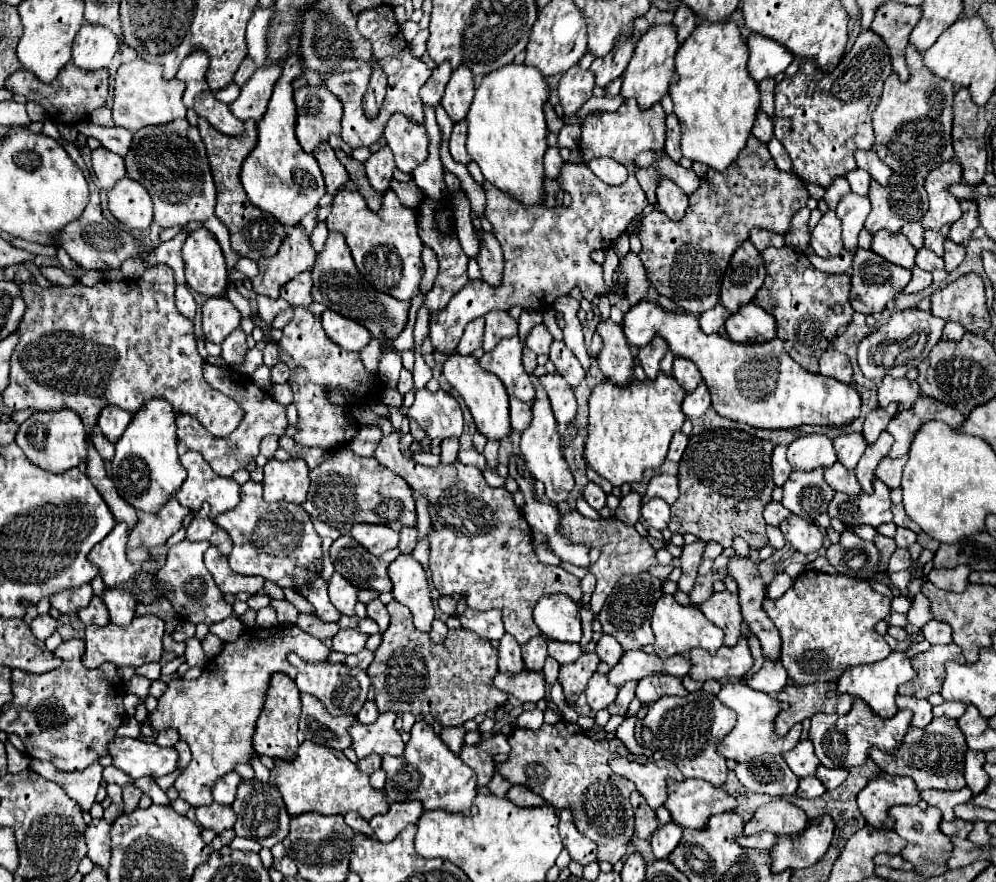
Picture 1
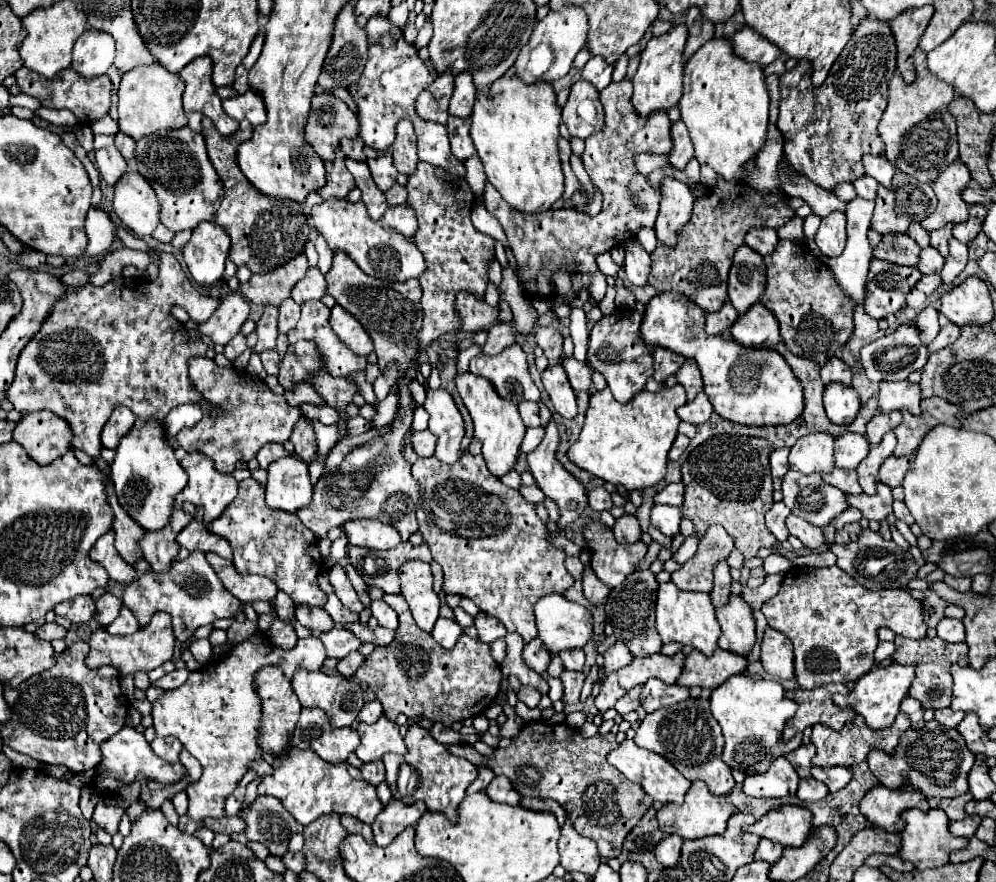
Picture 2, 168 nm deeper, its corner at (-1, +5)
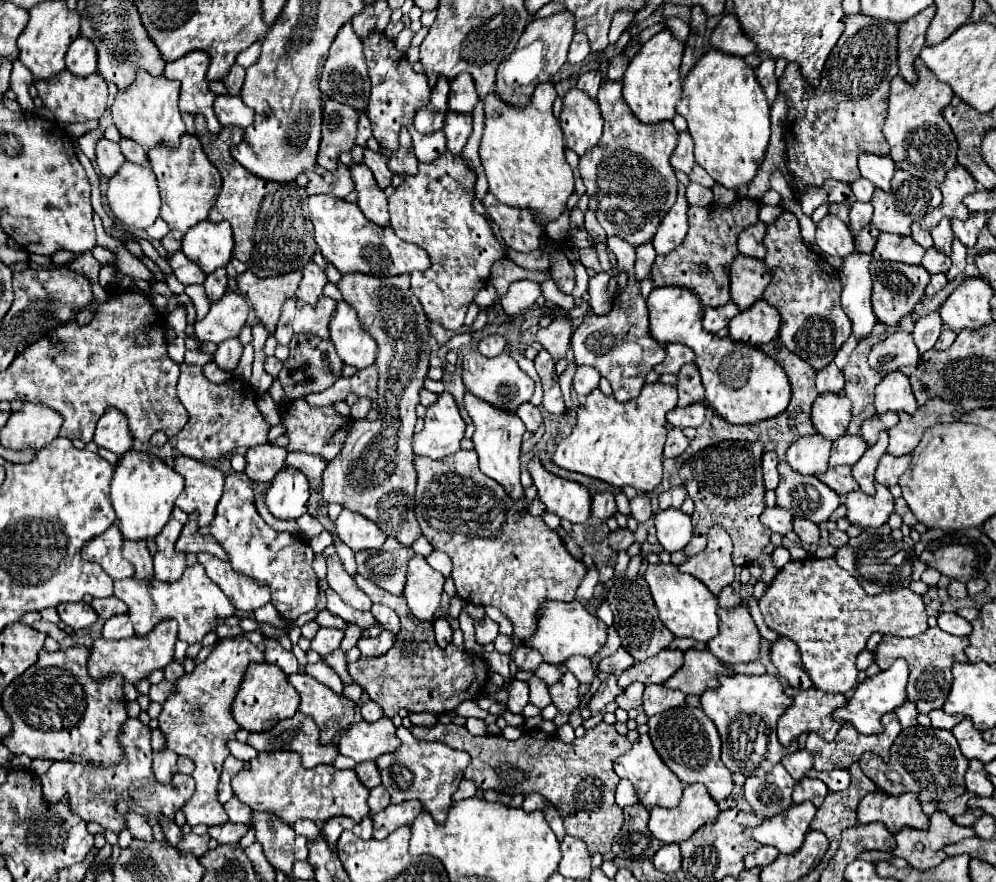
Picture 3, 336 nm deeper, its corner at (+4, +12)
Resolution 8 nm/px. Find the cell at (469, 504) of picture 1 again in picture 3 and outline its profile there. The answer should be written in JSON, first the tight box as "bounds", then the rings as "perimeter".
{"bounds":[415,451,587,641],"perimeter":[[[457,451],[457,453],[441,459],[441,461],[433,461],[429,457],[415,457],[415,469],[417,469],[417,477],[419,477],[417,479],[417,495],[415,495],[415,517],[419,521],[419,527],[421,527],[423,535],[425,535],[425,539],[433,545],[433,549],[443,551],[443,553],[447,553],[451,557],[451,561],[453,561],[453,581],[455,581],[455,587],[457,587],[457,595],[463,601],[473,603],[473,605],[493,605],[493,607],[497,607],[499,611],[503,611],[511,619],[513,629],[515,629],[515,637],[519,637],[523,641],[523,639],[529,639],[529,635],[533,635],[533,631],[537,627],[537,609],[539,609],[539,605],[543,601],[549,601],[549,599],[553,599],[553,601],[571,601],[575,597],[575,591],[577,591],[581,579],[587,573],[585,565],[569,555],[569,551],[565,549],[561,537],[553,529],[549,529],[543,523],[543,519],[535,519],[529,513],[527,515],[519,513],[525,499],[519,499],[517,503],[509,503],[509,497],[505,495],[505,491],[501,491],[501,485],[493,483],[493,479],[489,479],[487,475],[483,475],[479,471],[475,451]]]}

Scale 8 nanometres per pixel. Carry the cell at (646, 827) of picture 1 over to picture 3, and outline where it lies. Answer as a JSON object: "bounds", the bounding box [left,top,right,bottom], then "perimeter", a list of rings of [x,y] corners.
{"bounds":[611,805,661,861],"perimeter":[[[631,805],[623,809],[623,815],[625,815],[625,825],[613,839],[611,847],[615,857],[635,859],[635,861],[653,859],[661,843],[657,843],[657,839],[653,839],[651,831],[647,829],[649,811],[643,809],[641,805]]]}

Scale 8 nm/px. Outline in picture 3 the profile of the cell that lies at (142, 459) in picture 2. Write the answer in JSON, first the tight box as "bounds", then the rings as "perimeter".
{"bounds":[111,451,181,541],"perimeter":[[[129,451],[129,455],[123,455],[119,465],[115,467],[115,475],[111,481],[111,505],[115,509],[123,537],[131,541],[155,539],[165,523],[171,519],[175,499],[181,495],[181,491],[181,475],[167,467],[165,461],[139,451]]]}

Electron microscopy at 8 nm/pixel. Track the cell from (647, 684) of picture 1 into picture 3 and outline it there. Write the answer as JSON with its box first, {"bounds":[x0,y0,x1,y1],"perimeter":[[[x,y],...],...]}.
{"bounds":[643,685,685,715],"perimeter":[[[647,685],[643,693],[643,711],[651,715],[659,715],[673,707],[683,707],[685,695],[681,691],[665,691],[663,685]]]}

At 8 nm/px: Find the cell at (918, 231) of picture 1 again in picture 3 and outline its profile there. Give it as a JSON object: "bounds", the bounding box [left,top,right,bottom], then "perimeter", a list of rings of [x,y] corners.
{"bounds":[911,223,933,249],"perimeter":[[[913,223],[913,227],[911,227],[911,237],[921,245],[921,247],[925,247],[925,249],[931,249],[933,247],[933,239],[931,239],[931,233],[929,231],[923,231],[921,227],[919,227],[919,223]]]}

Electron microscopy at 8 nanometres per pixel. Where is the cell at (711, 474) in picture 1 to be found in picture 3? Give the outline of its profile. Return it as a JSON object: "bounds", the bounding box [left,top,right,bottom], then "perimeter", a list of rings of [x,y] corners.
{"bounds":[679,441,777,583],"perimeter":[[[723,441],[715,447],[707,447],[703,451],[697,451],[693,459],[687,459],[687,463],[681,467],[679,477],[683,479],[683,485],[687,489],[687,495],[695,503],[695,511],[691,515],[695,535],[685,547],[687,555],[697,555],[707,547],[707,533],[713,525],[723,527],[731,539],[733,539],[733,563],[739,567],[757,563],[763,569],[761,579],[765,583],[771,583],[777,575],[777,567],[773,567],[773,559],[763,551],[769,545],[771,531],[759,521],[759,515],[765,509],[763,495],[765,487],[761,483],[761,455],[763,447],[761,443],[753,441]]]}

